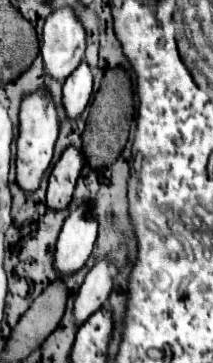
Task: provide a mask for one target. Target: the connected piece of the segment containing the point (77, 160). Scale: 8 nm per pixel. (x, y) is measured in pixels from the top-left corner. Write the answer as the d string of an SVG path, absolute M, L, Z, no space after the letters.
M68 146L62 158L54 164L48 178L48 196L46 202L50 208L66 208L72 200L76 180L84 168L84 154L76 146Z

